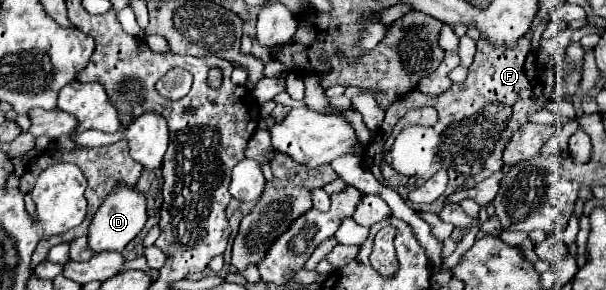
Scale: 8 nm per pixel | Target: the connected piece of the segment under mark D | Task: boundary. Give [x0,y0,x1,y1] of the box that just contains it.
[89,184,147,252]

